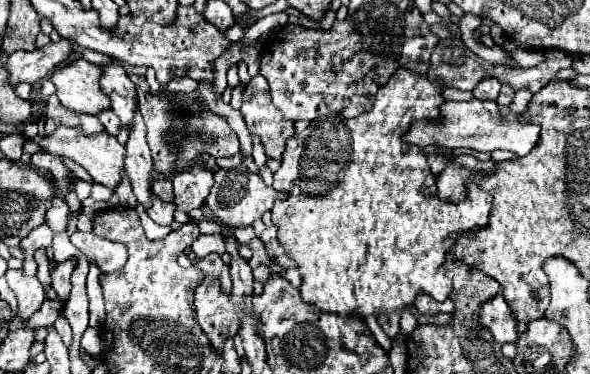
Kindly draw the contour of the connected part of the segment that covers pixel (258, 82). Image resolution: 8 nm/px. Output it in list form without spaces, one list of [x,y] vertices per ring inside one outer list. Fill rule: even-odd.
[[[260,73],[252,77],[244,89],[240,111],[250,133],[260,137],[268,159],[280,161],[286,141],[294,137],[294,123],[284,119],[278,109],[274,109],[268,93],[268,81]]]

